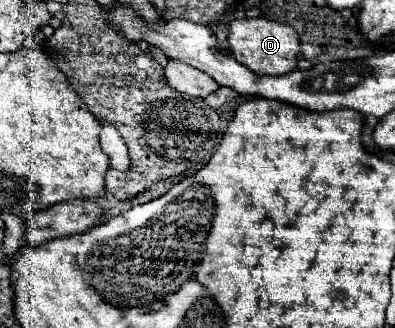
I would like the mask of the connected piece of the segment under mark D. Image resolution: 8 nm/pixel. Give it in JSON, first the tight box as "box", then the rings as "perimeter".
{"box":[228,17,298,75],"perimeter":[[[264,17],[236,19],[228,23],[230,53],[236,61],[246,65],[256,75],[284,75],[296,69],[298,63],[298,35],[290,25],[282,25]]]}

